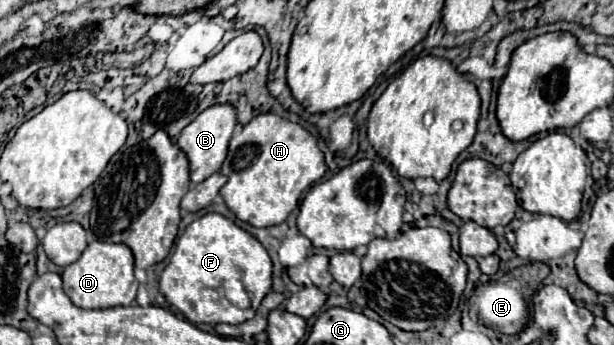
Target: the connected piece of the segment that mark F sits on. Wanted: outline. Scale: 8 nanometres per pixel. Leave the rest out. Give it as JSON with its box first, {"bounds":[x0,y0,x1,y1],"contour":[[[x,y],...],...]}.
{"bounds":[159,214,271,324],"contour":[[[205,214],[203,218],[191,222],[183,236],[175,244],[175,252],[159,276],[159,290],[165,300],[175,306],[189,322],[195,324],[241,324],[255,316],[265,294],[271,292],[271,258],[263,244],[249,232],[239,228],[235,222],[221,214]]]}

